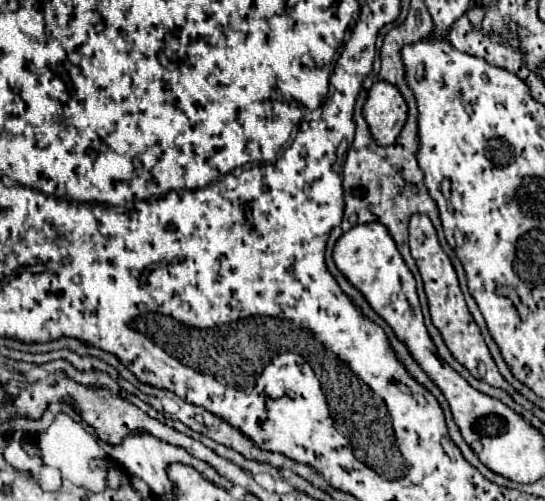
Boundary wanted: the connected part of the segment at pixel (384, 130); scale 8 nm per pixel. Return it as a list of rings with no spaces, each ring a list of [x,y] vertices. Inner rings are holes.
[[[375,81],[363,107],[371,135],[379,145],[391,145],[407,121],[407,105],[397,87],[387,81]]]

